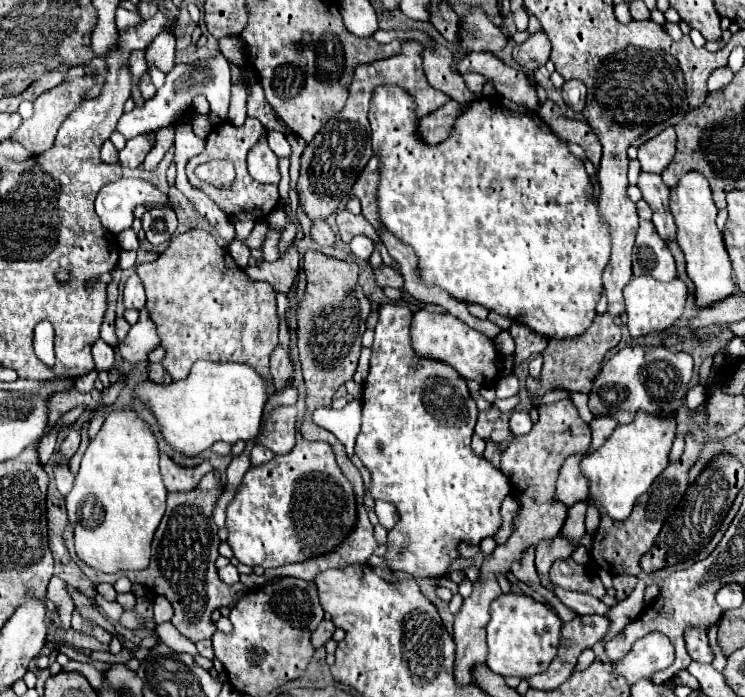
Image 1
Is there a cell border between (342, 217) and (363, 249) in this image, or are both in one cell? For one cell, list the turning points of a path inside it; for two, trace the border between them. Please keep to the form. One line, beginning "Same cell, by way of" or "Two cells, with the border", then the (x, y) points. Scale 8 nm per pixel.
Two cells, with the border (349, 243), (355, 237), (359, 236), (371, 238), (374, 242)

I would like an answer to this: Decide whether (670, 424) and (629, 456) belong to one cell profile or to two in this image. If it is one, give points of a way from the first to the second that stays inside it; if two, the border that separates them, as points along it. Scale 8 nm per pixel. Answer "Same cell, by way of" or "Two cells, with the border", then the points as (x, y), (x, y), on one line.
Same cell, by way of (629, 454)

